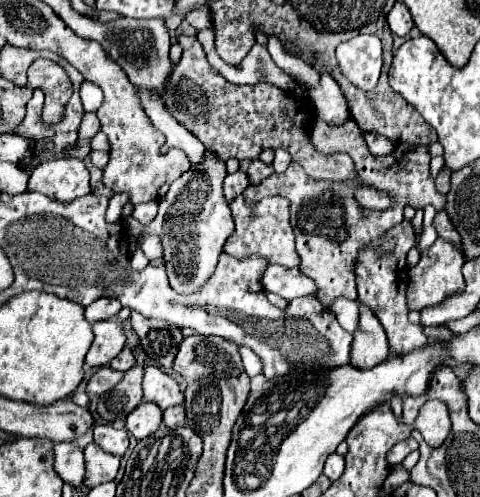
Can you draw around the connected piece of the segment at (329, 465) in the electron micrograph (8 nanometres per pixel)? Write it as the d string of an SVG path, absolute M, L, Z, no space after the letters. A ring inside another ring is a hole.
M333 452L327 462L325 462L325 468L323 468L323 474L329 478L329 480L337 480L345 470L345 458L339 456L337 452Z

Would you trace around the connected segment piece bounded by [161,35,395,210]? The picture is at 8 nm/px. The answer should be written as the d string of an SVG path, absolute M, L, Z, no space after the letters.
M180 35L178 43L183 48L183 56L171 70L161 98L169 112L195 112L195 118L187 114L179 116L179 124L183 124L191 134L195 134L205 144L205 148L211 148L217 160L255 160L267 148L283 148L291 154L291 162L301 164L309 178L355 184L355 200L359 200L361 206L371 210L385 210L395 206L395 198L389 192L367 184L357 184L357 172L353 160L347 154L323 156L315 152L307 132L309 108L305 104L297 102L291 94L271 84L231 84L207 64L203 48L193 36Z

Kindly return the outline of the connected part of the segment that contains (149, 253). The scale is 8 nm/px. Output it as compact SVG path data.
M145 234L145 236L139 240L139 248L143 250L143 254L145 254L149 260L161 258L161 244L159 244L159 238L157 238L157 236Z

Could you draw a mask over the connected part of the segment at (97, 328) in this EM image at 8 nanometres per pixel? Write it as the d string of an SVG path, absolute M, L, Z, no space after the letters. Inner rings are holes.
M115 320L95 322L93 324L93 344L85 356L85 362L93 368L107 366L125 346L125 334Z

